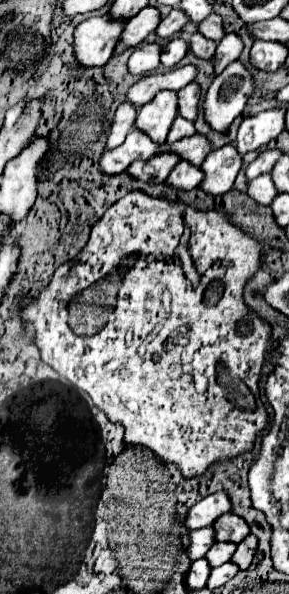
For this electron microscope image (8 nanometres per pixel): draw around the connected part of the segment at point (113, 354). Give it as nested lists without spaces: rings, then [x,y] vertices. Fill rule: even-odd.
[[[130,191],[128,195],[118,199],[92,227],[86,247],[70,263],[70,269],[66,269],[64,265],[56,269],[50,285],[38,295],[34,303],[30,303],[22,311],[22,319],[24,323],[32,323],[34,343],[42,353],[42,361],[48,363],[58,375],[67,380],[67,382],[62,381],[58,377],[56,383],[74,389],[90,409],[94,421],[96,421],[94,409],[104,411],[112,423],[124,427],[124,445],[148,447],[162,461],[176,465],[186,479],[194,479],[202,477],[208,471],[208,467],[218,461],[230,461],[246,451],[252,451],[256,435],[264,431],[268,425],[268,411],[266,403],[260,399],[258,383],[260,383],[262,365],[268,357],[272,325],[266,319],[262,319],[256,311],[252,311],[244,301],[244,287],[260,267],[262,267],[262,241],[238,229],[238,225],[234,225],[234,221],[230,221],[230,217],[226,217],[226,213],[222,213],[220,209],[202,211],[180,201],[152,197],[144,191]],[[186,225],[190,225],[192,229],[190,253],[194,265],[202,275],[202,282],[194,286],[198,287],[194,301],[190,297],[190,289],[184,293],[182,301],[180,299],[168,301],[166,297],[168,257],[162,263],[158,263],[158,269],[162,269],[160,281],[154,279],[156,267],[154,265],[150,267],[145,258],[148,257],[148,253],[172,255],[182,235],[180,229],[184,229]],[[130,253],[136,253],[139,259],[124,273],[116,305],[108,317],[108,323],[100,333],[80,335],[80,331],[72,329],[72,319],[70,319],[72,297],[84,291],[94,281],[98,281],[100,277],[108,275],[112,267],[120,265],[122,257]],[[196,371],[202,373],[206,379],[210,379],[206,391],[196,391],[194,383]],[[238,385],[242,387],[242,401],[246,401],[246,407],[242,409],[228,399],[234,387]]]

